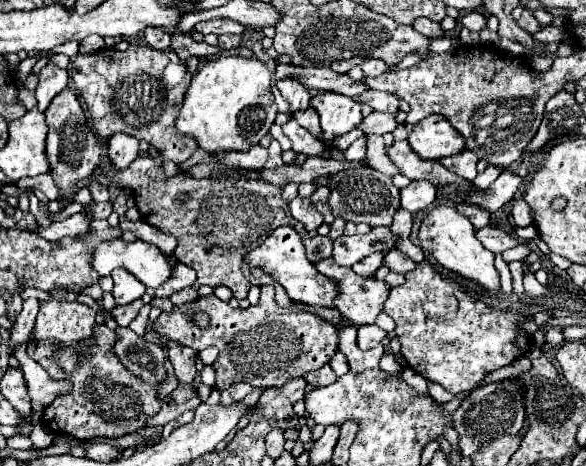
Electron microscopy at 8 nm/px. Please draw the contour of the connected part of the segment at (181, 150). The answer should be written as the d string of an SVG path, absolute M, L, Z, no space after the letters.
M131 44L125 52L103 48L89 56L79 54L71 62L71 80L87 104L99 138L109 138L117 132L135 136L149 142L163 160L175 164L183 164L197 150L197 144L181 136L175 128L175 118L179 116L191 74L173 50Z

